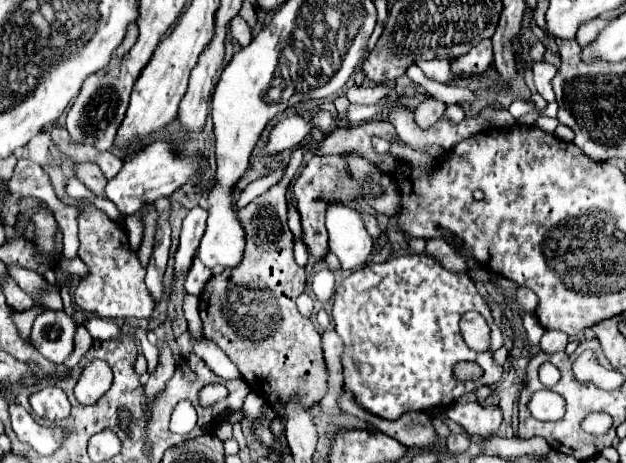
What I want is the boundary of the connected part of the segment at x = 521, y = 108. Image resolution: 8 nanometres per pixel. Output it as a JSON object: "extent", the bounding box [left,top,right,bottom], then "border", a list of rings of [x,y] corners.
{"extent":[509,98,535,118],"border":[[[517,98],[517,100],[509,106],[509,112],[511,112],[515,118],[519,118],[519,116],[523,116],[523,114],[527,114],[527,112],[533,112],[533,110],[535,110],[535,106],[527,104],[527,102],[521,100],[521,98]]]}

